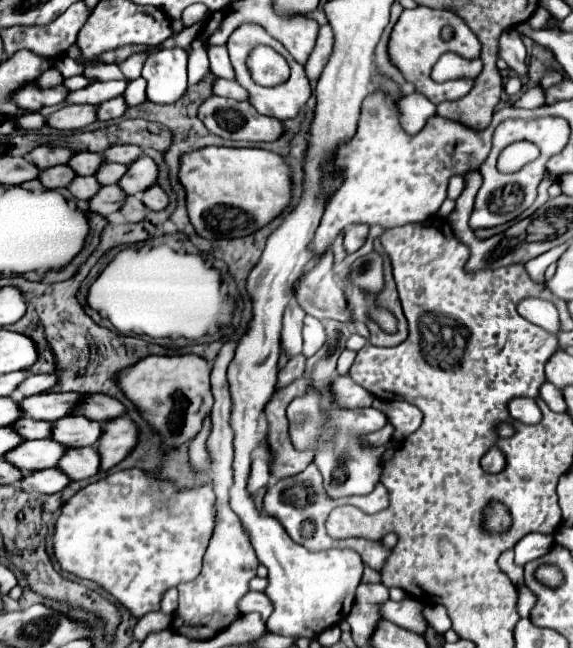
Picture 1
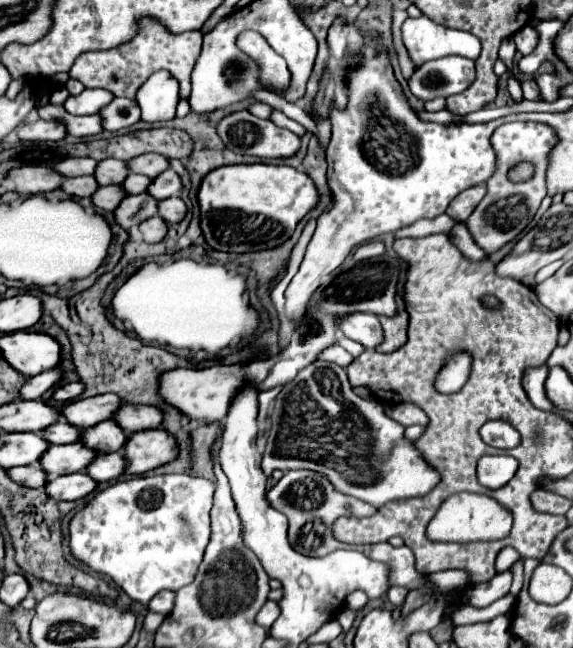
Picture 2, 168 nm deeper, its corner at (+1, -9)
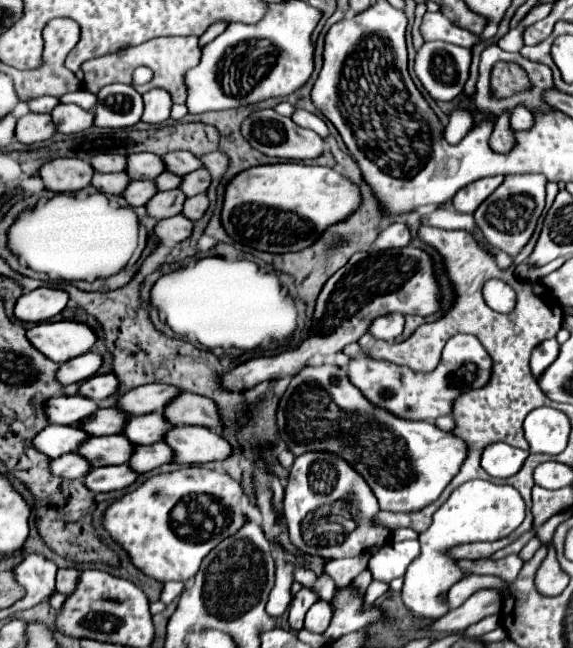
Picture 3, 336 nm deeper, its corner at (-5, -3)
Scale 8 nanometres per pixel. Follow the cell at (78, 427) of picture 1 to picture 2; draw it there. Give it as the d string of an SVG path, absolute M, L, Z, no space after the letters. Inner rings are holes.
M102 421L90 429L80 431L80 443L90 447L94 453L120 451L120 447L124 445L124 439L128 439L128 433L124 433L112 421Z

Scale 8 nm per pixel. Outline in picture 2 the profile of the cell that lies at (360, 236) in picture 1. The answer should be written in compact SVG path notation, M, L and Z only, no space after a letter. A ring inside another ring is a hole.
M368 241L364 245L360 245L356 251L354 251L354 260L359 263L370 258L378 257L384 253L384 243L380 241Z

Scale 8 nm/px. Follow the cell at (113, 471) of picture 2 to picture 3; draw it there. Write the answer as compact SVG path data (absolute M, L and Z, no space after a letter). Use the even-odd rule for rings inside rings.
M158 441L154 445L138 445L138 453L134 453L132 461L128 461L128 465L132 469L136 469L138 473L146 473L152 471L160 465L172 463L174 461L174 451L166 441Z

